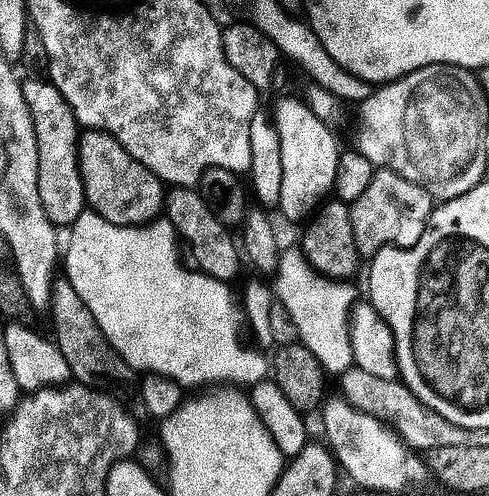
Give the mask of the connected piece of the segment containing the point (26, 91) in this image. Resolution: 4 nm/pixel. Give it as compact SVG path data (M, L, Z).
M27 78L22 81L22 90L28 109L31 110L36 141L39 143L39 196L48 220L54 227L65 230L71 228L87 210L85 187L81 168L78 166L81 127L70 104L52 81L43 78L29 79L33 80Z

